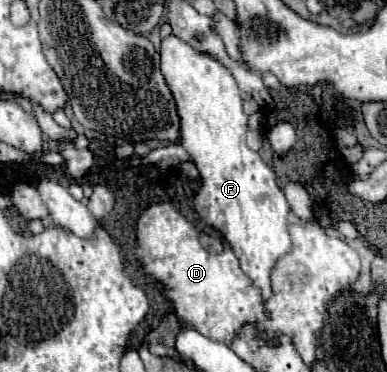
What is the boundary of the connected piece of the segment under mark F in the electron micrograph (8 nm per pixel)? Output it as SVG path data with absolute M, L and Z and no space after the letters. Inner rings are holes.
M169 34L161 40L161 72L173 92L173 98L177 102L177 112L181 118L181 146L191 154L195 166L201 172L203 186L193 198L195 212L203 218L205 224L211 224L217 228L229 246L235 250L237 258L241 260L243 272L263 290L263 296L271 296L271 268L275 262L285 256L291 250L291 240L287 232L289 224L289 204L285 194L275 182L275 172L271 166L267 166L257 152L253 152L245 144L247 134L247 116L243 112L243 98L241 90L227 66L213 58L211 54L203 54L195 50L193 46L187 46L181 38L175 34Z

